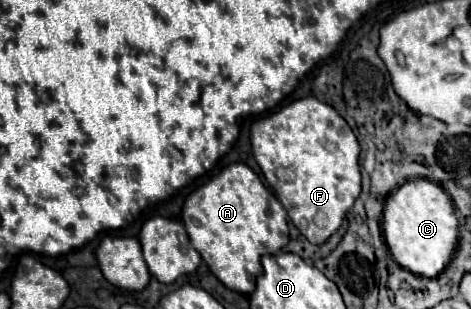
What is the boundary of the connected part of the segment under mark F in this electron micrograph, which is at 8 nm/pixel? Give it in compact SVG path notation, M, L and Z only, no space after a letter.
M305 97L281 107L271 117L259 119L251 129L251 147L261 173L265 175L268 186L285 207L293 225L313 245L325 243L341 227L347 211L353 207L357 195L361 193L359 143L345 119L331 105L321 103L315 97Z

